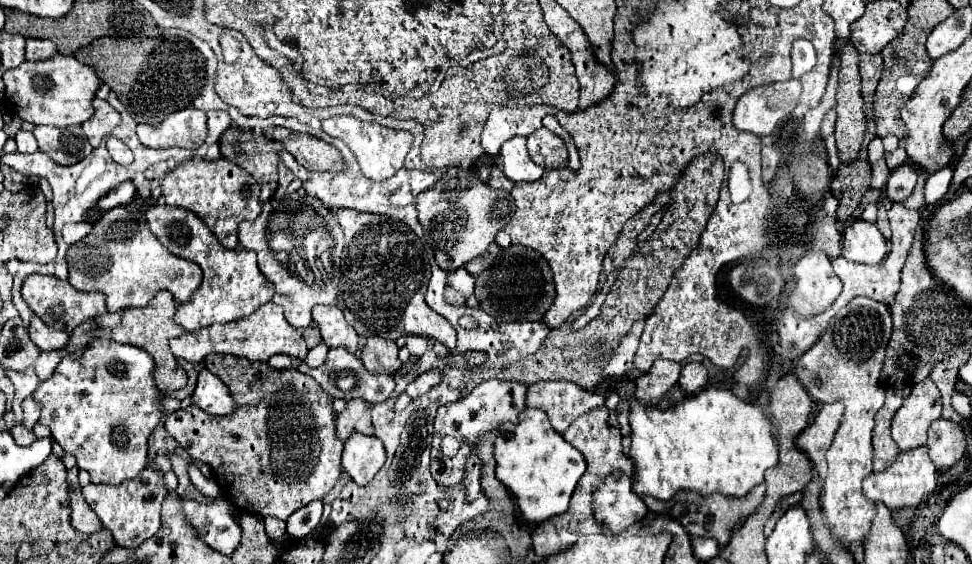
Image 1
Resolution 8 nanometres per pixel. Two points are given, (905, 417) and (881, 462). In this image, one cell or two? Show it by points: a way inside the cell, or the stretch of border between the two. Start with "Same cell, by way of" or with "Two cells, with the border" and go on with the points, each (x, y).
Two cells, with the border (901, 451), (898, 448), (896, 442), (893, 441), (891, 435), (891, 423), (894, 419), (894, 416), (896, 415), (896, 412), (904, 403), (904, 400)

